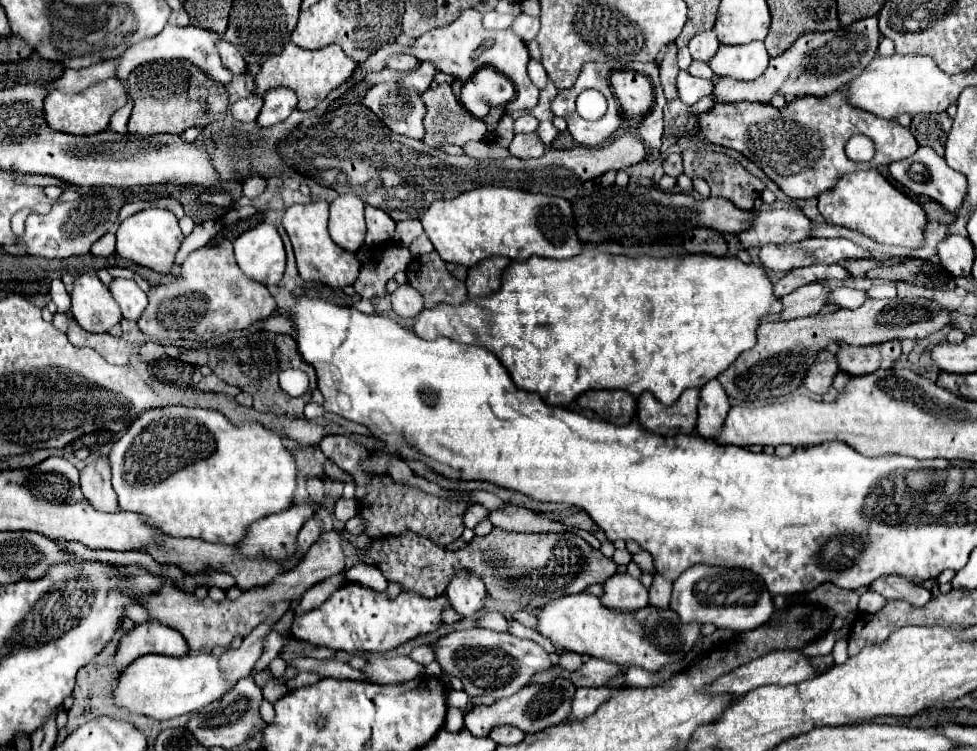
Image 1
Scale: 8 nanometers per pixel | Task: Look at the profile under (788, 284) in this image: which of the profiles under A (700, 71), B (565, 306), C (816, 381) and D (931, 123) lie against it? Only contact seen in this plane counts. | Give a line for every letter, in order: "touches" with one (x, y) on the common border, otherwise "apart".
A: apart
B: touches (773, 293)
C: apart
D: apart

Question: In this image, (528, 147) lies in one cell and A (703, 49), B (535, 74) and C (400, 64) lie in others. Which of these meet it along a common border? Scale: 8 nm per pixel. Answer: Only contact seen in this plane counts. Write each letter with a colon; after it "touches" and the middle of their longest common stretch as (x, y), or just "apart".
A: apart
B: apart
C: apart

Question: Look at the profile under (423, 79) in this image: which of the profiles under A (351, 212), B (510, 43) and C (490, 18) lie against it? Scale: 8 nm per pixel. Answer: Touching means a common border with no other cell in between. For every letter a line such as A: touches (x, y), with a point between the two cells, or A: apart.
A: apart
B: touches (429, 62)
C: apart

